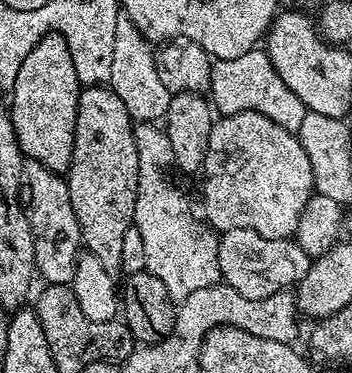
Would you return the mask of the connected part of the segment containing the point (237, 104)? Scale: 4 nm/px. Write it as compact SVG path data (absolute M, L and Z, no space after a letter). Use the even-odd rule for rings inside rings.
M262 49L244 53L244 57L217 60L212 69L208 98L219 116L255 111L268 117L268 121L276 121L280 129L295 133L300 129L307 113L304 101L300 101L300 97L296 97L296 93L292 93L284 81L280 81L280 73L276 73L272 61Z

